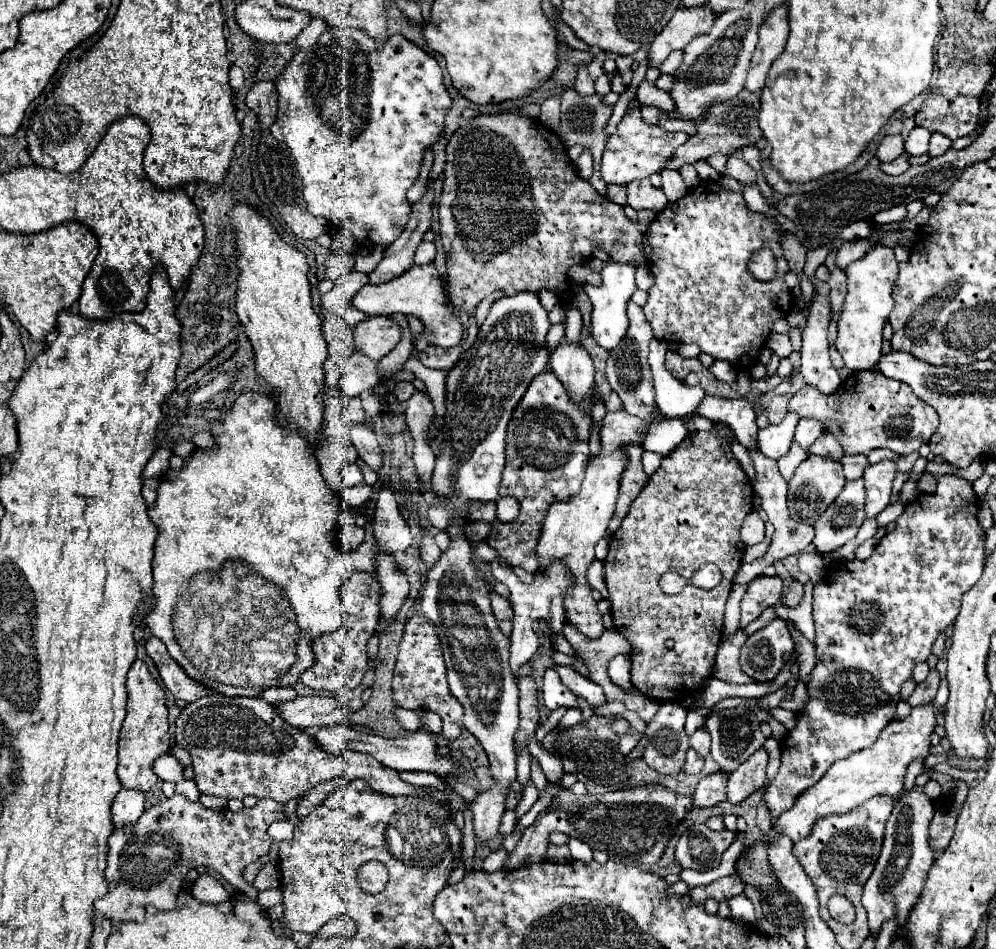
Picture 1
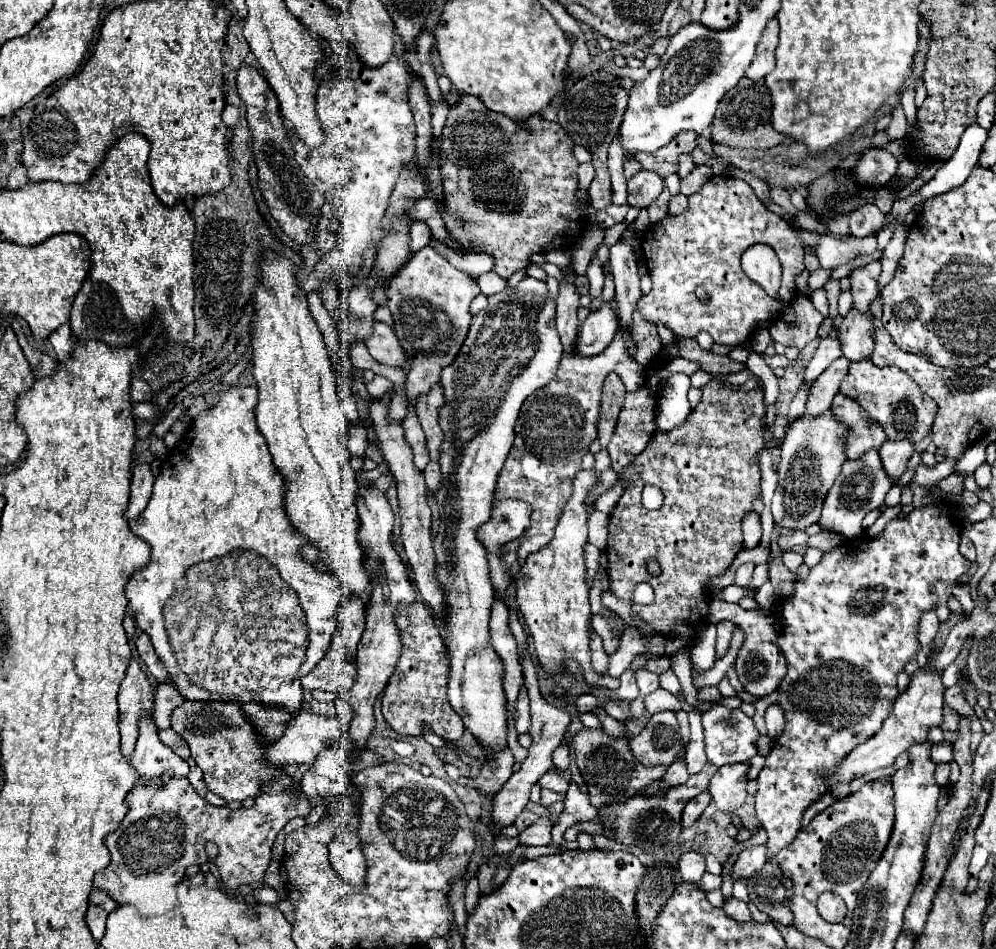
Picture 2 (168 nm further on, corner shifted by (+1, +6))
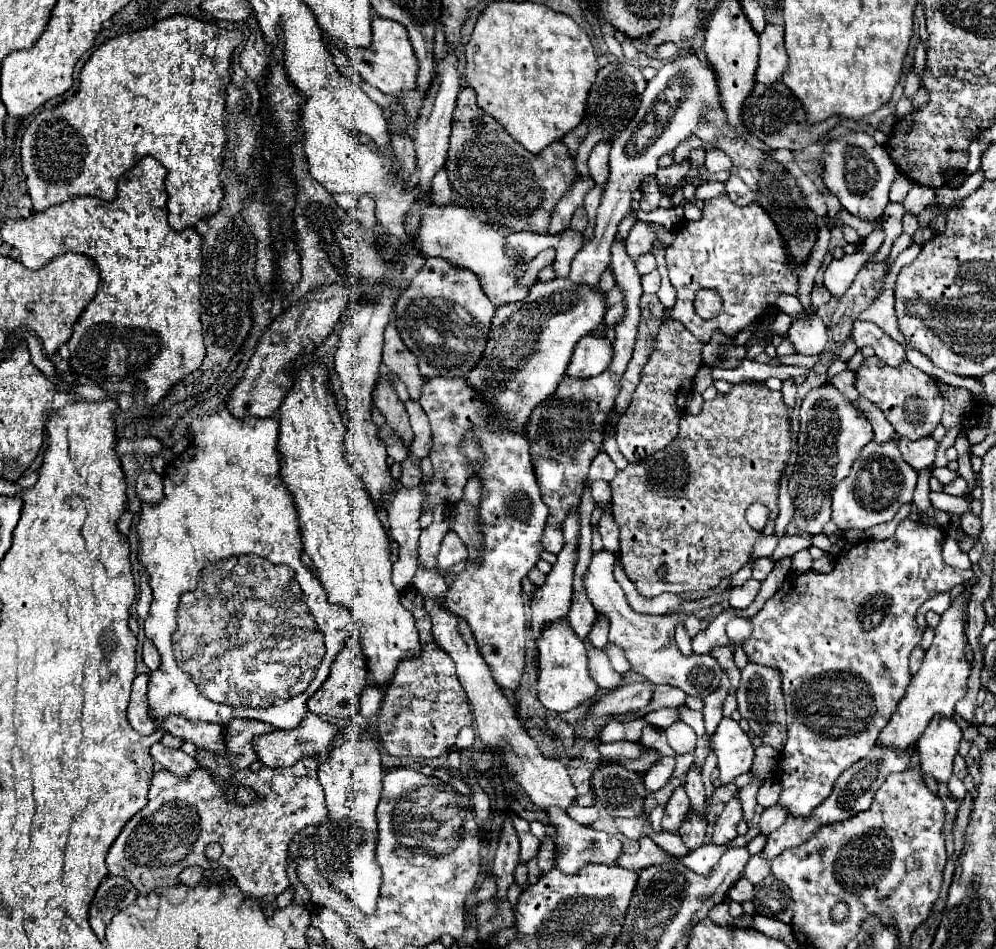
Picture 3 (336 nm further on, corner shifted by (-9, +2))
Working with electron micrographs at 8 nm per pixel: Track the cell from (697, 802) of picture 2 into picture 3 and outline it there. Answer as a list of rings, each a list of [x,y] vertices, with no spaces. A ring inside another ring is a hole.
[[[687,816],[685,822],[681,824],[679,836],[681,836],[683,844],[693,852],[703,844],[705,830],[707,830],[707,818],[703,818],[703,816]]]

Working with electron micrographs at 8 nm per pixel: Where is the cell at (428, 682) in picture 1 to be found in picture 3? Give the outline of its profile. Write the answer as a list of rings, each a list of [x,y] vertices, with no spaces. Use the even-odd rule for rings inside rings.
[[[409,586],[401,590],[401,604],[413,614],[423,646],[419,658],[405,660],[397,668],[395,680],[389,684],[381,702],[381,712],[377,714],[377,734],[383,748],[393,756],[437,758],[455,744],[461,728],[473,724],[473,716],[467,694],[455,676],[453,660],[433,642],[431,619],[425,612],[423,596],[417,594],[415,586]]]

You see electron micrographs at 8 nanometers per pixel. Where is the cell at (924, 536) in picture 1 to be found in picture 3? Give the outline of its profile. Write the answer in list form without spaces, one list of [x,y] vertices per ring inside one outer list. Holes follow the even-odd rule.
[[[905,518],[889,540],[863,540],[841,554],[829,574],[815,570],[805,574],[789,572],[775,596],[751,618],[753,632],[743,640],[749,662],[781,672],[789,738],[781,752],[777,780],[783,786],[779,804],[785,806],[791,816],[809,818],[831,794],[833,782],[841,772],[865,758],[887,726],[913,678],[909,654],[921,636],[919,626],[915,626],[917,608],[925,600],[949,592],[973,576],[973,570],[957,570],[943,562],[943,540],[945,534],[937,526],[925,526]]]

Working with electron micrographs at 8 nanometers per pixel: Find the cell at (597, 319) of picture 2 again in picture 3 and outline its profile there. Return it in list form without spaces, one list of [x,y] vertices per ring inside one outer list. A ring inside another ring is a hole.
[[[583,336],[571,356],[565,376],[569,378],[593,378],[601,374],[613,358],[613,344],[607,338]]]

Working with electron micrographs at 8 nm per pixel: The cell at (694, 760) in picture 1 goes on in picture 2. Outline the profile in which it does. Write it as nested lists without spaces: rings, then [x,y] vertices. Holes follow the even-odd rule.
[[[683,758],[675,760],[669,768],[667,768],[667,776],[665,776],[665,784],[671,788],[671,786],[679,786],[679,784],[685,784],[689,778],[687,774],[687,766],[683,762]]]

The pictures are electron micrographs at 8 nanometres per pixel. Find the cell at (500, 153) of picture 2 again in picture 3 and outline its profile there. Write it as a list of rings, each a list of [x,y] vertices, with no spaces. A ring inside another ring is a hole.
[[[463,88],[459,92],[459,98],[457,98],[457,108],[455,108],[455,114],[453,114],[453,132],[451,132],[451,138],[449,138],[449,160],[445,162],[445,170],[449,174],[449,182],[451,186],[461,194],[461,200],[463,204],[473,210],[475,214],[489,214],[495,222],[499,222],[501,226],[505,226],[509,232],[521,232],[521,230],[531,230],[531,232],[537,232],[537,234],[547,234],[547,226],[549,226],[549,218],[551,218],[551,212],[555,208],[555,204],[561,200],[561,196],[573,186],[577,174],[573,172],[575,170],[575,160],[569,156],[567,152],[567,146],[563,142],[553,142],[551,146],[547,146],[543,152],[539,154],[531,154],[527,152],[519,142],[515,142],[505,130],[501,124],[497,124],[491,116],[487,116],[477,104],[475,104],[475,90],[473,88]]]

